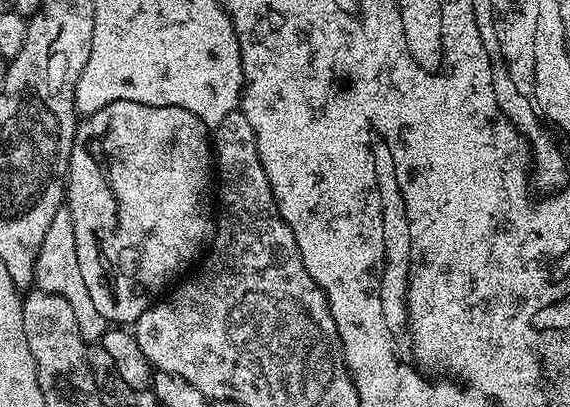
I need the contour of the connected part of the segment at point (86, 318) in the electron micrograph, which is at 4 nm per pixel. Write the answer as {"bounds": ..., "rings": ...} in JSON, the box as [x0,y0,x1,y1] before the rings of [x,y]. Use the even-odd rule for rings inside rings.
{"bounds":[34,206,108,342],"rings":[[[63,206],[44,233],[44,242],[40,245],[40,254],[36,254],[36,274],[34,284],[40,290],[60,294],[68,306],[72,306],[72,315],[76,318],[76,326],[80,326],[80,334],[87,342],[101,341],[106,333],[108,321],[100,310],[96,310],[92,297],[88,295],[88,286],[84,286],[84,277],[80,274],[80,258],[76,258],[76,230],[72,226],[72,214]]]}

